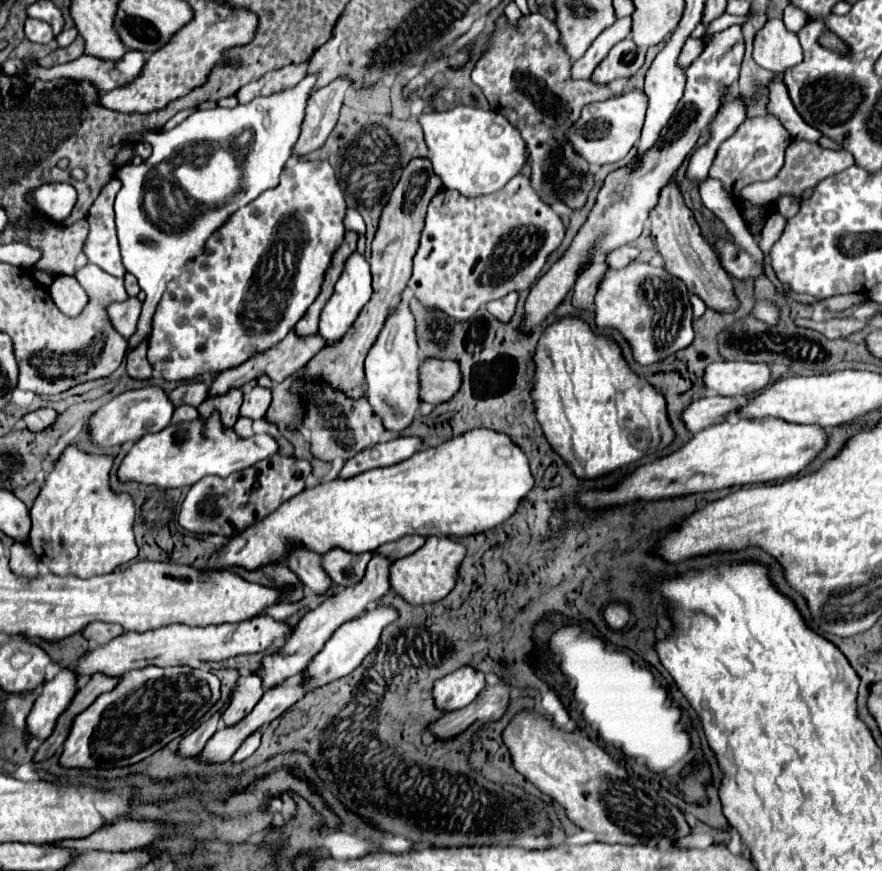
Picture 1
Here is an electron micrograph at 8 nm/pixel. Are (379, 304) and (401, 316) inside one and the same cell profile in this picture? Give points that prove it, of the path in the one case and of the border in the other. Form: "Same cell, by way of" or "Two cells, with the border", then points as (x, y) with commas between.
Two cells, with the border (366, 388), (364, 361), (366, 361), (367, 354), (370, 353), (371, 346), (374, 346), (375, 340), (383, 329), (392, 309), (404, 297)

